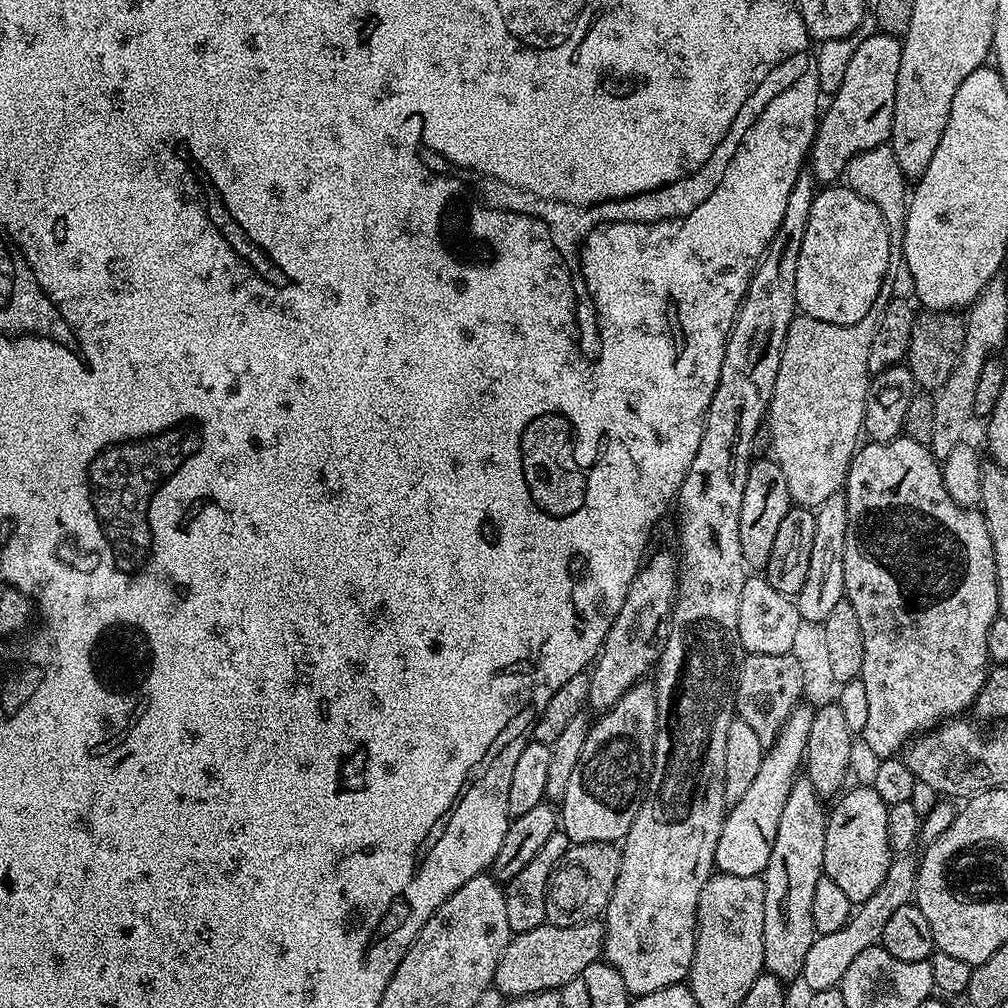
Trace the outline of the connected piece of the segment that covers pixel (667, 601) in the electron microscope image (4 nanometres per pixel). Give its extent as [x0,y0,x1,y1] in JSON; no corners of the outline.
[587,555,678,714]

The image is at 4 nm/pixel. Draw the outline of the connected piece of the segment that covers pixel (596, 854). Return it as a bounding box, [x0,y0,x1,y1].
[546,842,622,926]

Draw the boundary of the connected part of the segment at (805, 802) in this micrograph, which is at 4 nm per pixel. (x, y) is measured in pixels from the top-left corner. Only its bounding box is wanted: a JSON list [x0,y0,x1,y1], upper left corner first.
[762,775,828,982]

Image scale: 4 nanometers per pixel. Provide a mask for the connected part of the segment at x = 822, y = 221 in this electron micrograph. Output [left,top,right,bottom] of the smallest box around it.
[794,186,894,326]

